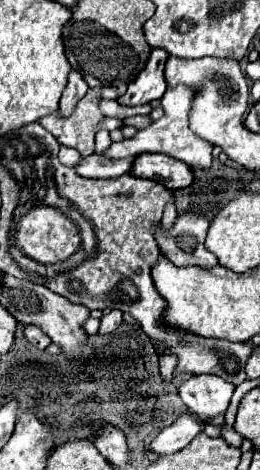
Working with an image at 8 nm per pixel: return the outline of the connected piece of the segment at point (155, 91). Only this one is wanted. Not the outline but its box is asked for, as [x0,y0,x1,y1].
[118,49,168,107]

